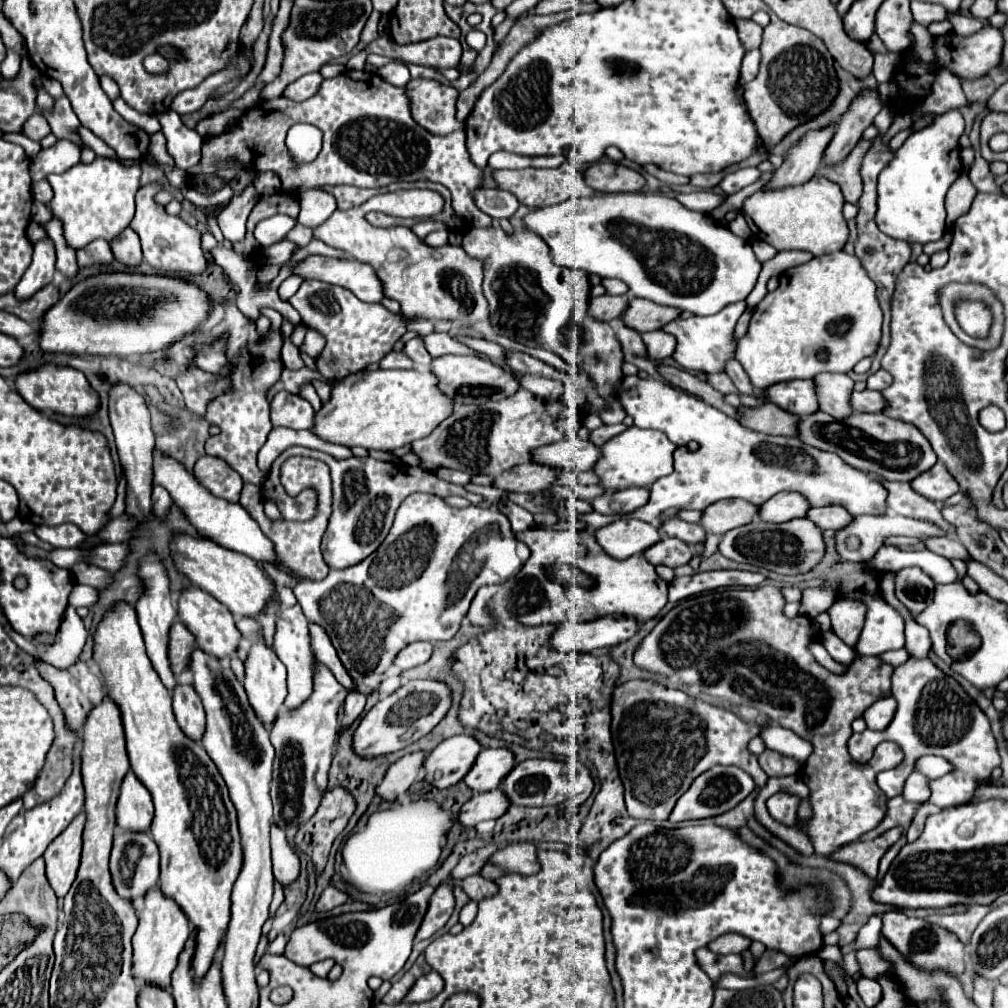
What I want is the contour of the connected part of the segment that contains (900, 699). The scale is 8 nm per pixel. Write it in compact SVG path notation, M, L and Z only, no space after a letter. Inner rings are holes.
M911 657L907 663L895 667L893 673L893 689L897 701L897 713L891 725L883 731L863 731L853 733L849 739L849 753L857 763L867 763L873 757L873 749L883 741L895 741L901 745L905 759L899 767L891 771L881 771L877 775L877 785L883 789L887 798L899 796L903 792L905 779L913 773L915 761L923 755L941 755L949 763L955 765L955 771L935 779L935 787L931 789L931 803L937 807L951 807L969 803L975 793L975 785L979 779L989 779L991 771L1001 765L1001 757L997 751L995 737L991 733L991 725L987 715L979 709L979 705L963 691L963 687L949 675L945 675L929 657L915 659Z

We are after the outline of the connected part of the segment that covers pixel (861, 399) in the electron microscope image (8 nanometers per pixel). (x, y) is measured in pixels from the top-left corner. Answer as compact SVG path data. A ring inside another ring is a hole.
M853 391L851 395L853 409L859 413L881 413L887 409L887 399L883 397L881 391Z

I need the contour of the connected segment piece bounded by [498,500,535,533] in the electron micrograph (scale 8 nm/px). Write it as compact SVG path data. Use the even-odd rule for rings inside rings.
M509 500L499 502L498 508L508 517L514 533L518 533L535 526L533 515L526 509Z

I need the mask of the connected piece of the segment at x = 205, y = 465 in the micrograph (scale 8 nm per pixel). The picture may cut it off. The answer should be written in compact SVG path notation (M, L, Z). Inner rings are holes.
M203 455L193 469L195 477L201 485L205 485L213 495L219 495L231 503L239 501L239 493L243 487L243 481L239 479L239 473L231 469L223 459Z

